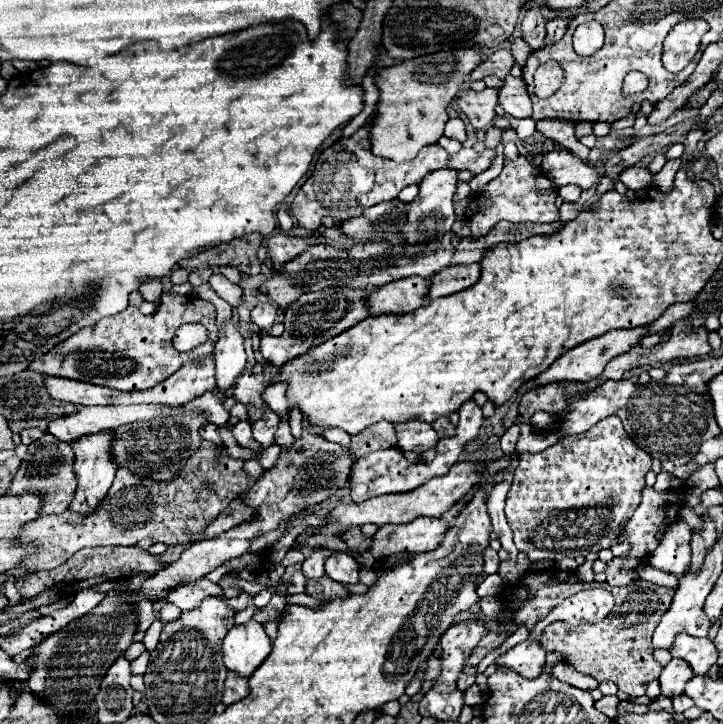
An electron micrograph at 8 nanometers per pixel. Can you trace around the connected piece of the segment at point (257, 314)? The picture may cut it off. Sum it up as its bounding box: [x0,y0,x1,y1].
[250,303,278,331]

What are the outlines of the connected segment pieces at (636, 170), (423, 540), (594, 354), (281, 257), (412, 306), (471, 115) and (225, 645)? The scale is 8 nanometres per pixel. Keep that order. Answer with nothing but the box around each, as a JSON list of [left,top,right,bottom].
[[620,167,652,191],[370,517,448,559],[534,327,648,385],[268,233,322,269],[368,277,428,315],[456,89,498,129],[222,621,272,677]]

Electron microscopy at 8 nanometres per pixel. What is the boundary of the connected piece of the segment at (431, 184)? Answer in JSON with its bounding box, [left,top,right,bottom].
[400,169,458,243]

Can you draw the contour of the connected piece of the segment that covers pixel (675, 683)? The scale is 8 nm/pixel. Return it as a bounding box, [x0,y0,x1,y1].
[658,659,692,697]

